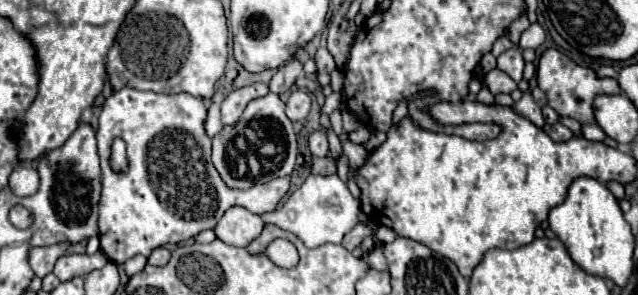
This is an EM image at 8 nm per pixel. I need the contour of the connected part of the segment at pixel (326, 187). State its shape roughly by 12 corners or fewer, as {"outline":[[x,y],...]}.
{"outline":[[310,174],[268,224],[308,248],[342,244],[360,202],[336,174]]}

